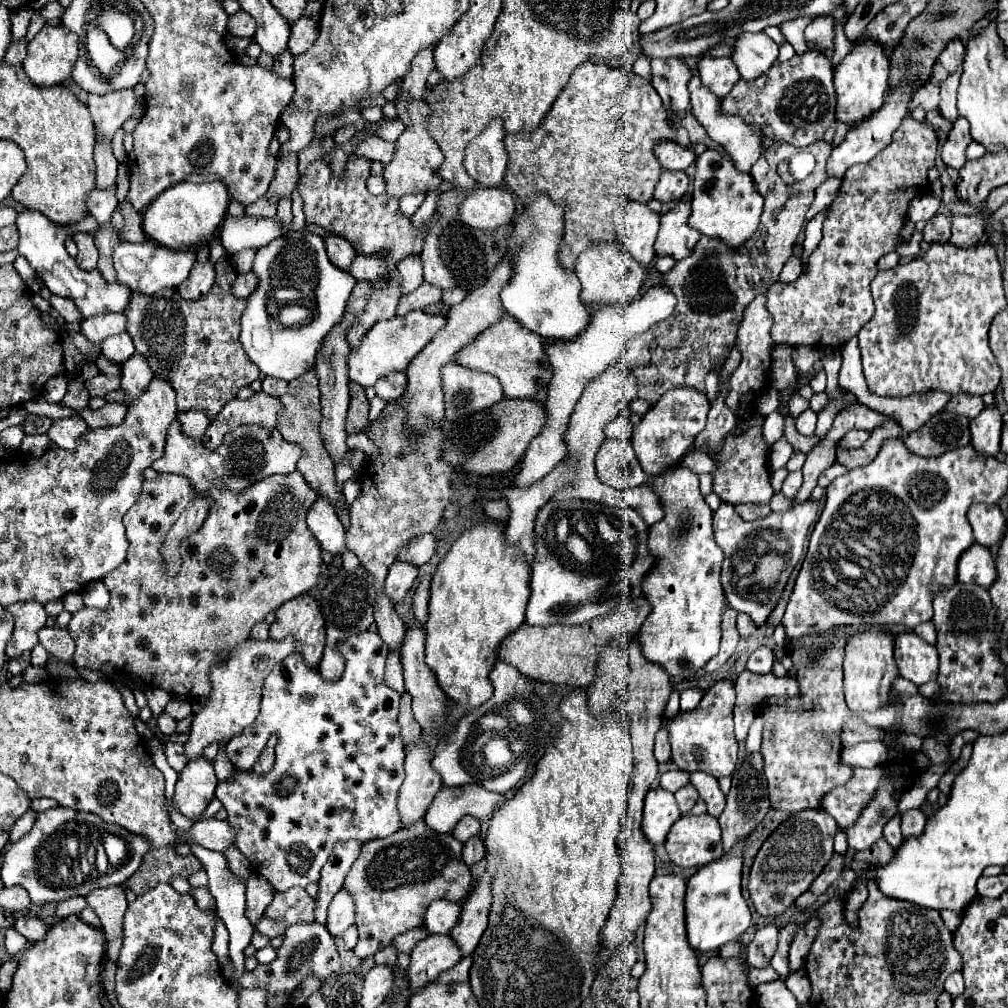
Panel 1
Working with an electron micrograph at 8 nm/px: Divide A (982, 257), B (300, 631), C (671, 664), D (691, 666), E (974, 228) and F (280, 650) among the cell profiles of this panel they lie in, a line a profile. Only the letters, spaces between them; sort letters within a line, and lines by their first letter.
A
B
C D
E
F

